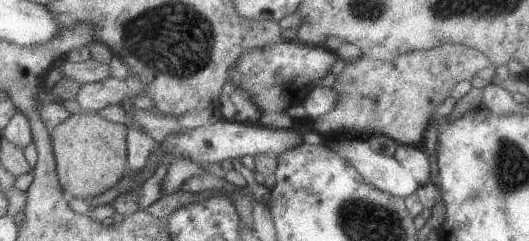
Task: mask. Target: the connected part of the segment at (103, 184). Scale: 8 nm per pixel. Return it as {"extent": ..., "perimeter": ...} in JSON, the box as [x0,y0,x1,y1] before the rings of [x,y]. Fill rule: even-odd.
{"extent":[51,112,128,197],"perimeter":[[[97,112],[71,115],[65,122],[51,129],[58,175],[64,190],[71,197],[99,196],[126,176],[128,170],[127,125],[107,120]]]}

